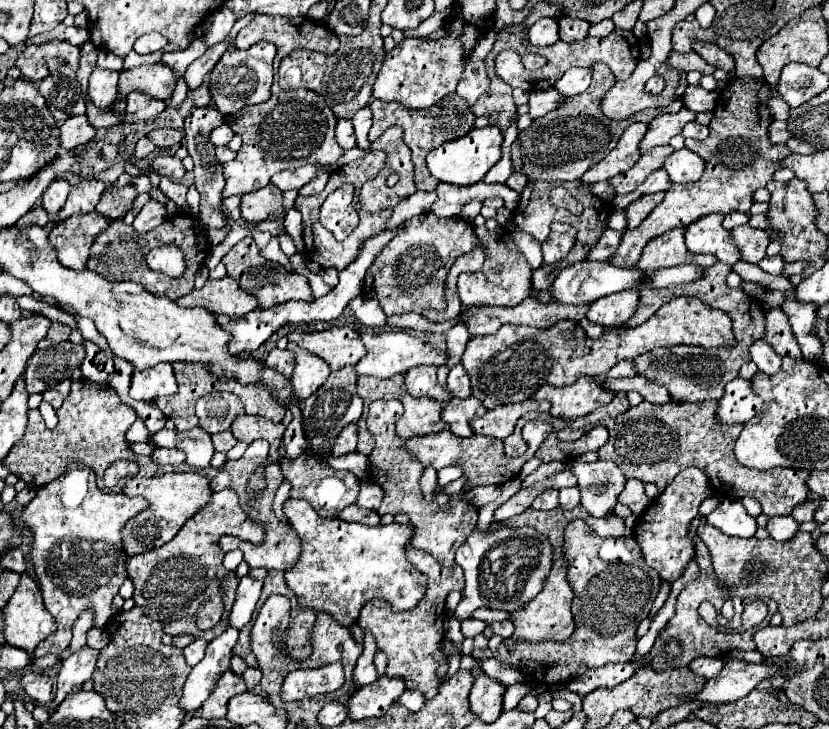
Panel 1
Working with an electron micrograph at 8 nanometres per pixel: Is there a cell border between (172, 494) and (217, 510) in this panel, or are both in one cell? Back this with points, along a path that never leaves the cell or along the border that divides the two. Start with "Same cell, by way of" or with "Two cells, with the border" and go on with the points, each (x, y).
Two cells, with the border (159, 548), (163, 544), (170, 542), (181, 531), (181, 528), (185, 526), (187, 520), (190, 520), (201, 508), (208, 505), (214, 492)

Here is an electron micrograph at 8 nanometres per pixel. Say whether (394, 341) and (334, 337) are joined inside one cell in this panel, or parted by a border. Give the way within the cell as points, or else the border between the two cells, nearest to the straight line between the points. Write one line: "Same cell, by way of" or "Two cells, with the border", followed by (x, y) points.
Two cells, with the border (354, 365), (363, 356), (367, 355), (367, 348), (363, 344), (361, 332)

